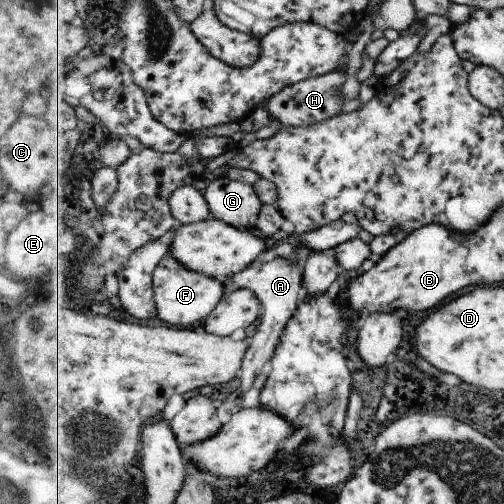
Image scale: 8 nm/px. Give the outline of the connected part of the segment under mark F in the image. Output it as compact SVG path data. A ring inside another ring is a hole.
M173 254L166 255L153 272L153 289L158 318L176 328L195 328L197 322L206 320L226 296L226 289L214 277L191 271Z

